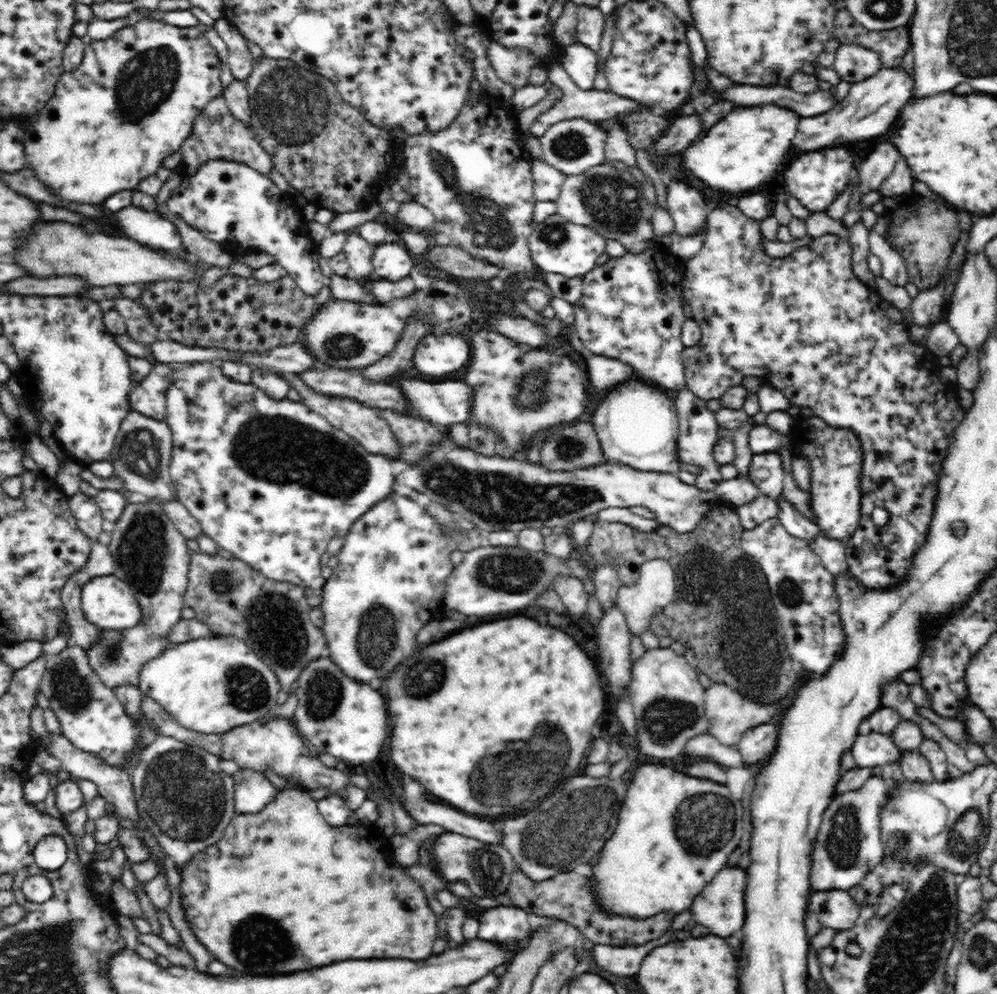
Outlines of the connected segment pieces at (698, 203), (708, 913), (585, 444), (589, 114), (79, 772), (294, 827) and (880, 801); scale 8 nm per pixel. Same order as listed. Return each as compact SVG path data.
M670 181L666 190L666 210L670 213L676 236L704 232L709 204L704 196L683 181Z
M724 868L716 874L716 878L702 890L700 896L696 896L690 908L690 914L694 920L706 928L710 928L712 934L728 938L732 934L737 934L736 930L742 929L746 916L746 884L748 884L748 875L746 870L736 868Z
M586 422L552 431L539 454L541 464L553 471L586 470L607 462L595 427Z
M553 65L553 67L548 71L548 80L550 80L553 85L556 85L558 88L563 90L563 97L558 100L552 108L549 108L544 112L544 114L540 114L540 116L530 126L529 130L532 137L536 137L537 139L543 135L543 131L548 127L560 121L578 118L602 123L603 121L615 121L615 117L618 115L626 115L629 112L646 108L643 104L638 104L637 102L634 102L634 100L618 96L612 91L598 90L595 88L588 90L578 88L561 65Z
M50 733L49 742L45 745L45 750L48 754L52 754L60 760L61 768L70 773L70 776L78 779L92 780L97 784L97 792L103 796L107 802L114 805L114 813L120 818L128 818L135 820L137 813L137 804L132 786L130 772L132 767L127 766L112 766L104 763L104 760L97 758L96 755L90 755L88 752L81 751L77 746L74 746L64 735L56 735Z
M301 788L280 790L259 813L255 815L237 814L232 817L224 836L206 848L202 854L194 856L191 863L184 868L182 882L178 894L182 899L182 906L186 910L186 918L190 929L196 935L198 942L204 945L208 952L227 967L236 970L234 976L282 976L298 970L310 970L316 966L330 966L340 960L372 960L374 959L406 959L419 961L432 956L432 946L437 939L438 928L432 928L432 910L428 898L416 880L404 876L398 864L392 862L390 856L374 850L374 846L366 840L358 842L359 830L346 825L332 826L319 813L318 803Z
M872 775L864 785L830 800L818 828L812 850L811 891L849 891L860 884L883 858L882 809L890 786L881 776Z

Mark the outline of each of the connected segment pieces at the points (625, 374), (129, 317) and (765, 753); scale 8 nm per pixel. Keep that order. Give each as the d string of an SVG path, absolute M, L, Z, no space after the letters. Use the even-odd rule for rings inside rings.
M592 355L586 360L586 372L588 384L592 385L594 392L610 390L633 377L630 364L602 355Z
M127 297L115 299L115 306L120 316L127 324L127 334L137 343L147 346L147 344L156 339L156 330L151 324L150 317L137 300Z
M774 722L760 724L744 732L736 747L747 766L766 761L776 748L778 733L778 724L774 726Z

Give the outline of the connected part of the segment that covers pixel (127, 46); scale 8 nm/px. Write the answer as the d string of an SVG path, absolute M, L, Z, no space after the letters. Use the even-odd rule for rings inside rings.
M141 19L134 26L126 26L114 37L104 41L92 41L85 46L84 55L79 65L70 71L60 74L56 82L53 96L46 102L44 108L35 114L33 121L24 130L24 150L27 155L27 163L36 178L48 186L48 190L62 198L64 202L82 202L82 204L100 204L104 198L128 190L132 192L140 185L141 179L155 175L162 166L164 158L179 150L184 140L192 134L194 119L206 108L212 99L220 97L223 91L220 81L220 59L217 51L211 46L204 34L196 26L180 28L166 22L156 22L155 19Z

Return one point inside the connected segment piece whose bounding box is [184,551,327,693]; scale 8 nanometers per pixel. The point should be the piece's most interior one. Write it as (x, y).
(232, 598)

